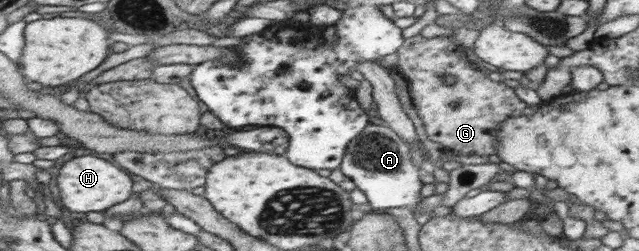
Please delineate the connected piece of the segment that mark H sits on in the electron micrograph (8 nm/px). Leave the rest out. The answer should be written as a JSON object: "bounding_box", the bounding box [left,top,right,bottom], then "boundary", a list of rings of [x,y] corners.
{"bounding_box":[57,155,139,213],"boundary":[[[83,155],[68,160],[60,168],[57,187],[65,209],[73,213],[102,212],[105,213],[128,199],[138,188],[139,183],[128,172],[118,167],[112,160],[104,160],[97,156]]]}

